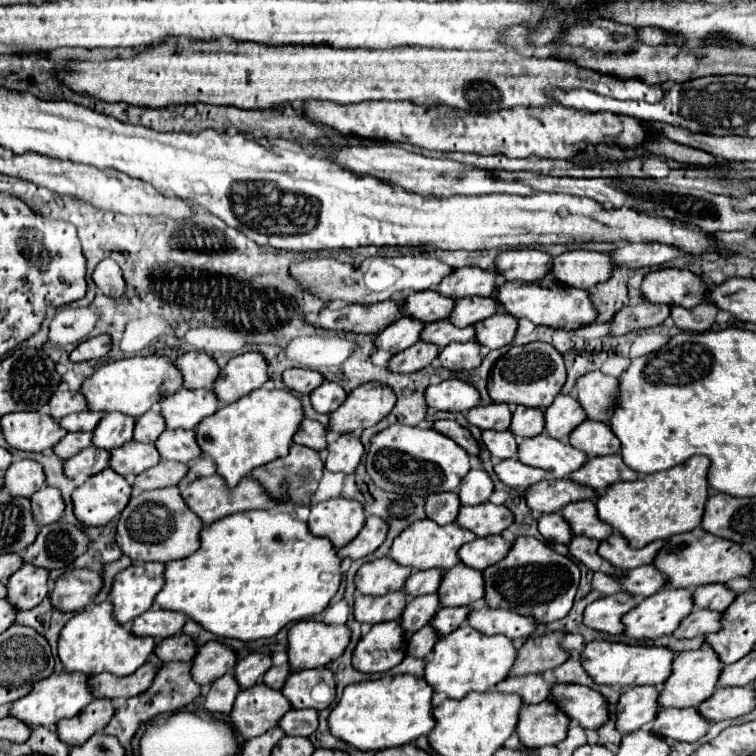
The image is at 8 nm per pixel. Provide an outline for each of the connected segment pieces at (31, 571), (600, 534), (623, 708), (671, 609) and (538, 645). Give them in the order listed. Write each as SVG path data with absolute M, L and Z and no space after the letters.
M24 564L6 580L6 600L16 606L16 610L32 610L48 596L48 570Z
M580 500L564 506L562 516L570 524L574 536L588 536L594 540L602 540L612 534L612 528L608 528L608 524L596 518L596 506L590 500Z
M636 686L622 692L616 704L616 730L620 734L630 734L654 722L658 694L660 692L654 686Z
M664 588L644 598L624 614L624 634L634 640L672 634L680 620L692 612L692 590Z
M562 632L544 634L540 638L528 638L516 654L516 662L512 666L512 674L508 676L524 676L524 674L542 674L546 670L554 670L568 660L568 652L560 648Z

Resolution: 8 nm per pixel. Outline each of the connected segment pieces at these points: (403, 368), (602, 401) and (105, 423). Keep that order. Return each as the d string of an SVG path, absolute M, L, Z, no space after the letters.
M416 342L408 350L402 350L400 354L394 354L388 360L388 370L394 370L398 374L410 374L416 370L422 370L430 366L430 362L438 356L440 348L432 346L428 342Z
M588 372L578 378L578 402L586 412L586 420L608 422L612 416L612 396L616 396L618 378L602 372Z
M104 414L104 418L98 422L96 430L94 430L94 438L92 444L96 448L104 448L104 450L112 450L116 446L122 446L124 442L132 440L132 430L134 430L134 422L130 416L124 414Z

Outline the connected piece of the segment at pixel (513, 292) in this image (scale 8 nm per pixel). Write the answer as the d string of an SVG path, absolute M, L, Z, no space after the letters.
M550 276L540 282L504 282L498 288L496 302L506 310L506 314L514 314L514 318L528 318L534 324L544 324L552 328L576 330L584 324L594 322L596 318L596 312L592 308L592 302L586 290L554 284Z

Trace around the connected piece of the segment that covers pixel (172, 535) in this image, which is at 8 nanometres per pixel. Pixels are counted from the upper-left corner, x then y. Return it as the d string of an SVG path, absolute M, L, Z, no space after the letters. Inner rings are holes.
M176 486L154 490L154 492L138 492L132 496L128 510L120 514L118 528L116 528L116 542L124 556L132 558L134 562L170 562L178 558L186 558L188 554L194 554L200 546L200 530L202 522L196 518L194 512L190 512L184 504L184 510L170 510L174 502L174 508L178 508L178 502L182 502L180 492ZM156 508L156 510L150 510ZM162 508L162 510L158 510Z

